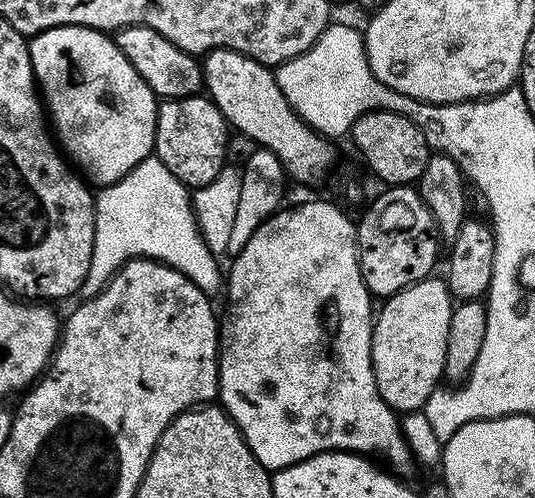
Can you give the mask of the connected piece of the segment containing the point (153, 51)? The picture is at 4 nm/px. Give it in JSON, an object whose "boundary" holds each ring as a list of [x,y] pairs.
{"boundary":[[[128,25],[126,29],[116,30],[115,40],[119,51],[127,55],[127,63],[139,71],[141,78],[151,87],[158,98],[196,97],[203,89],[203,69],[198,58],[185,53],[175,43],[171,43],[159,31],[146,25]]]}

